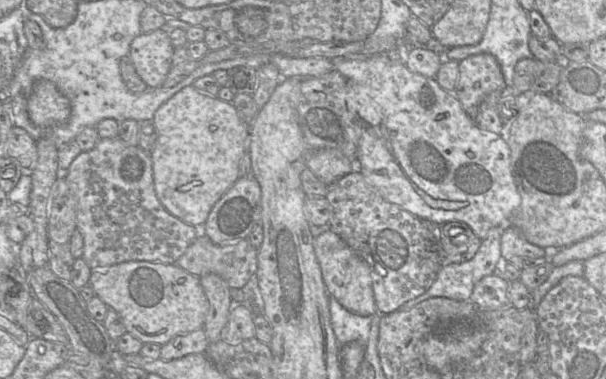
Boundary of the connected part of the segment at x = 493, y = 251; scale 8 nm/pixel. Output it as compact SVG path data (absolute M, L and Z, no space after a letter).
M493 227L489 229L472 259L459 263L443 263L431 287L422 295L403 304L398 310L409 310L419 303L433 297L445 297L454 300L468 301L475 284L483 277L494 274L498 266L503 262L500 250L501 235L502 227Z

